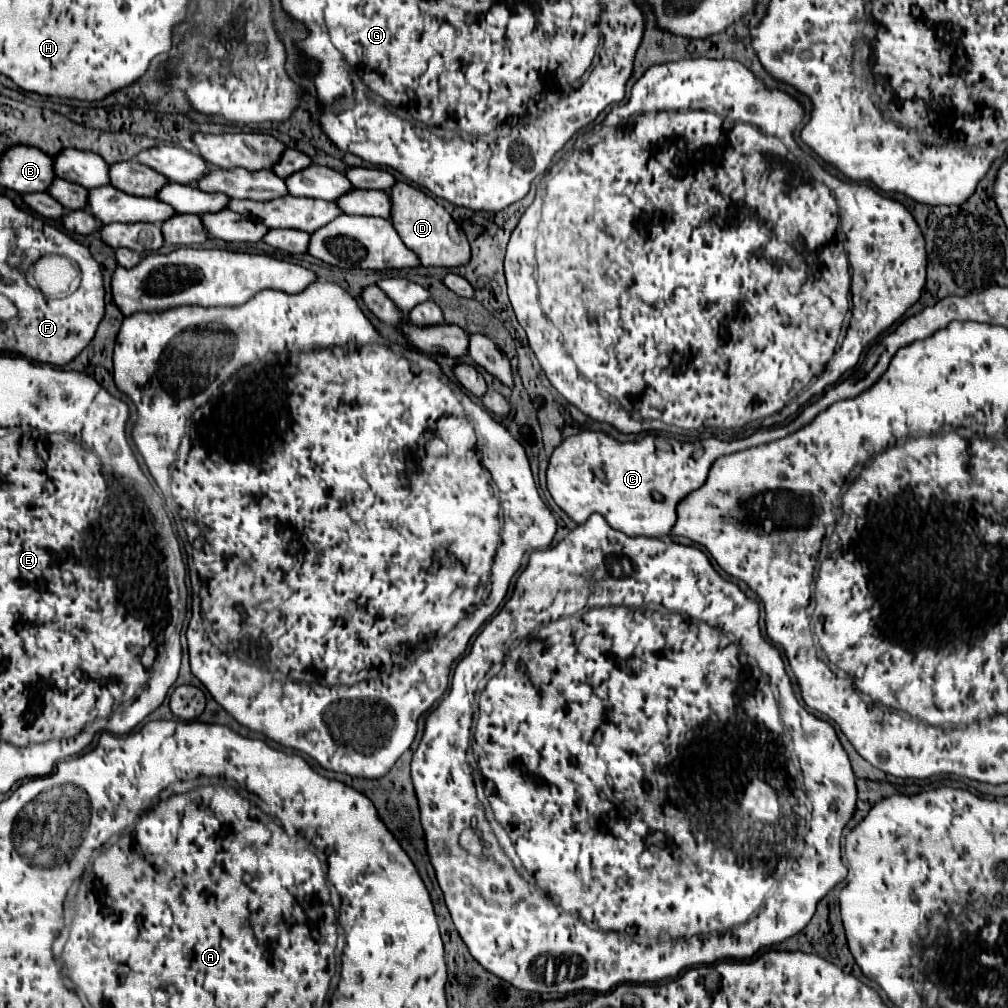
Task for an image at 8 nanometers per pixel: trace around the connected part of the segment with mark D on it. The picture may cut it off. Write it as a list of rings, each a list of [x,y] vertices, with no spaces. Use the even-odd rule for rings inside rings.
[[[396,182],[390,188],[390,222],[394,224],[396,232],[400,234],[402,242],[418,256],[422,266],[444,266],[444,268],[456,268],[462,266],[470,260],[470,246],[466,238],[462,236],[460,242],[454,242],[448,236],[448,222],[452,220],[450,214],[426,192],[406,184],[406,182]]]

